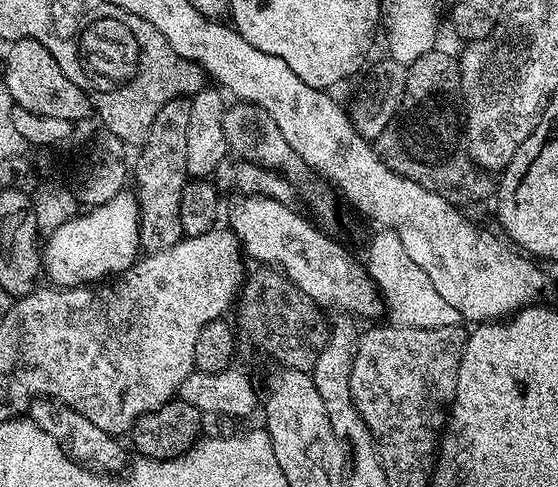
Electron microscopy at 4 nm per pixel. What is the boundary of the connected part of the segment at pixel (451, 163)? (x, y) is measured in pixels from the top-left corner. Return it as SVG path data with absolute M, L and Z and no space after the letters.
M440 51L422 54L418 62L407 65L400 106L378 141L380 159L390 170L408 176L457 206L491 196L493 199L498 188L493 173L480 173L474 180L468 180L468 172L476 172L476 164L468 152L466 124L462 119L462 96L458 91L460 61L455 55Z

